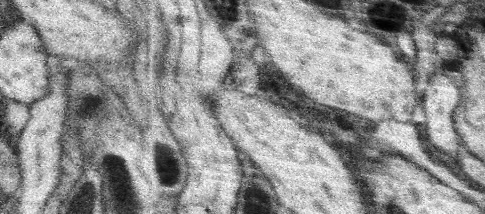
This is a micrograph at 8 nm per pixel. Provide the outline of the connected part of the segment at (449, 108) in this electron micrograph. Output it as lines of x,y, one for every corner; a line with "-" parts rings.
441,71
431,79
433,81
428,81
425,91
424,105
428,139
445,153
462,160
469,153
469,147
463,143
455,123
455,109
463,101
461,89
451,77

